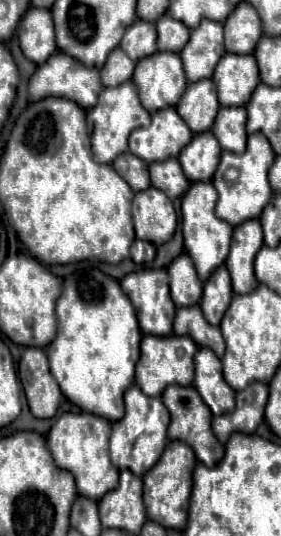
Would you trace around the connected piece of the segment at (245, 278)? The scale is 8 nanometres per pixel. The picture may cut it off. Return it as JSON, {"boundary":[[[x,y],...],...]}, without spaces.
{"boundary":[[[257,219],[245,221],[239,227],[235,227],[233,245],[225,261],[225,267],[233,277],[235,293],[251,293],[259,285],[253,273],[253,261],[261,247],[263,247],[263,231]]]}

